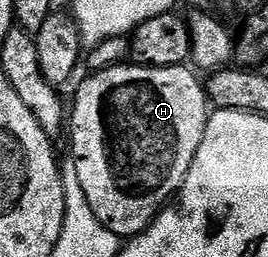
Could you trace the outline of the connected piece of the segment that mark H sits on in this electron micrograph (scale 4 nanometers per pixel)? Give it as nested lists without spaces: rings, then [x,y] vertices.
[[[126,66],[104,68],[83,81],[68,115],[68,135],[70,131],[76,177],[80,177],[92,213],[112,233],[129,241],[147,231],[158,212],[182,190],[184,177],[196,153],[202,149],[202,138],[208,133],[208,100],[203,80],[198,80],[199,76],[189,66]]]

